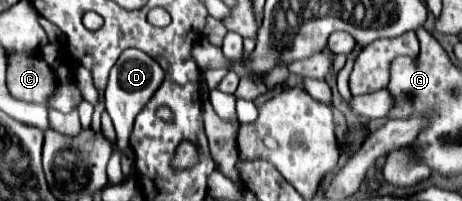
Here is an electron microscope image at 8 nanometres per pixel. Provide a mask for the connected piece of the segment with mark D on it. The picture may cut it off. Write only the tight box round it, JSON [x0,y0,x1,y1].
[106,48,164,176]

